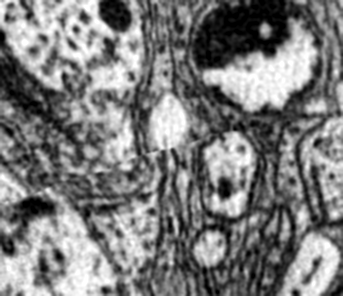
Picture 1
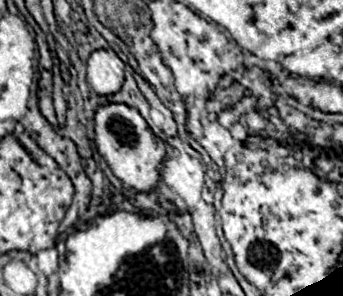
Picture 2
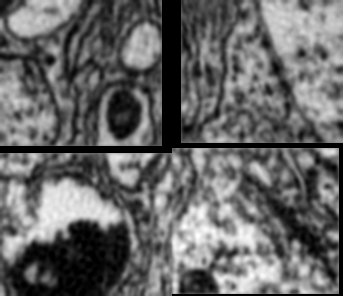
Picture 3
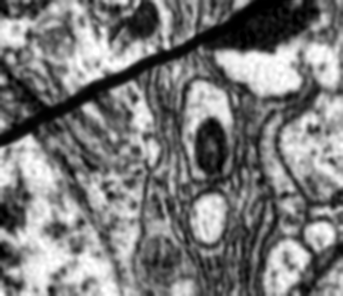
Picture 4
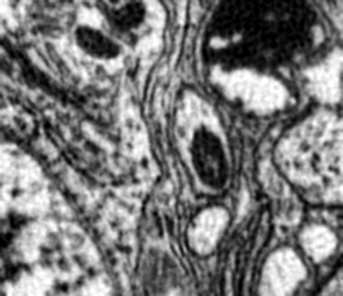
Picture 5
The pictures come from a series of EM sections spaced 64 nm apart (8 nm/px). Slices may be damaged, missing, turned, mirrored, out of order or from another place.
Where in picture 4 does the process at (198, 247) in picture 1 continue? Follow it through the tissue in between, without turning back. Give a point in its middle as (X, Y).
(208, 219)

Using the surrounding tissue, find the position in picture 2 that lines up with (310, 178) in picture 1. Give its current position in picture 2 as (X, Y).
(43, 162)

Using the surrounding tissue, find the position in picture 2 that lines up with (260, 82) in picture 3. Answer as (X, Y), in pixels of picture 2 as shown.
(211, 56)

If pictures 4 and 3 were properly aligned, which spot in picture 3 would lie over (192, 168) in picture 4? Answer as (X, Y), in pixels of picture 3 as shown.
(146, 106)

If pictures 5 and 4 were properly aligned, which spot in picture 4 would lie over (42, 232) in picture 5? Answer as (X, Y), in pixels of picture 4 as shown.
(46, 210)

